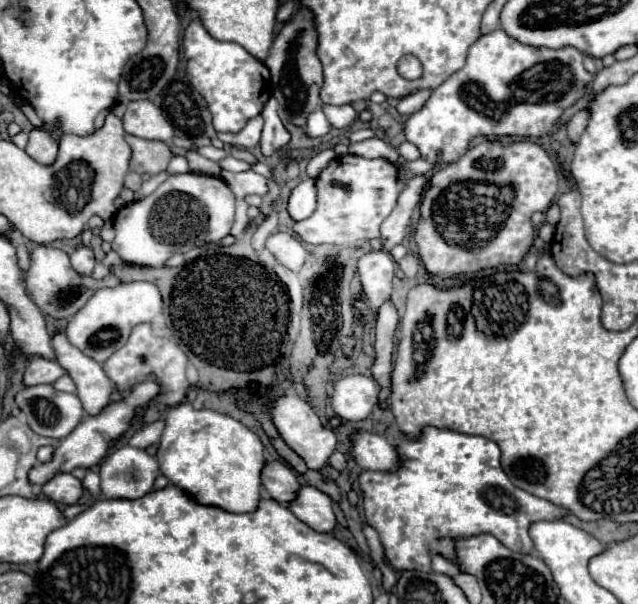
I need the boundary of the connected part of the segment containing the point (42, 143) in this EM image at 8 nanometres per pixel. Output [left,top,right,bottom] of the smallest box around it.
[25,128,57,164]

